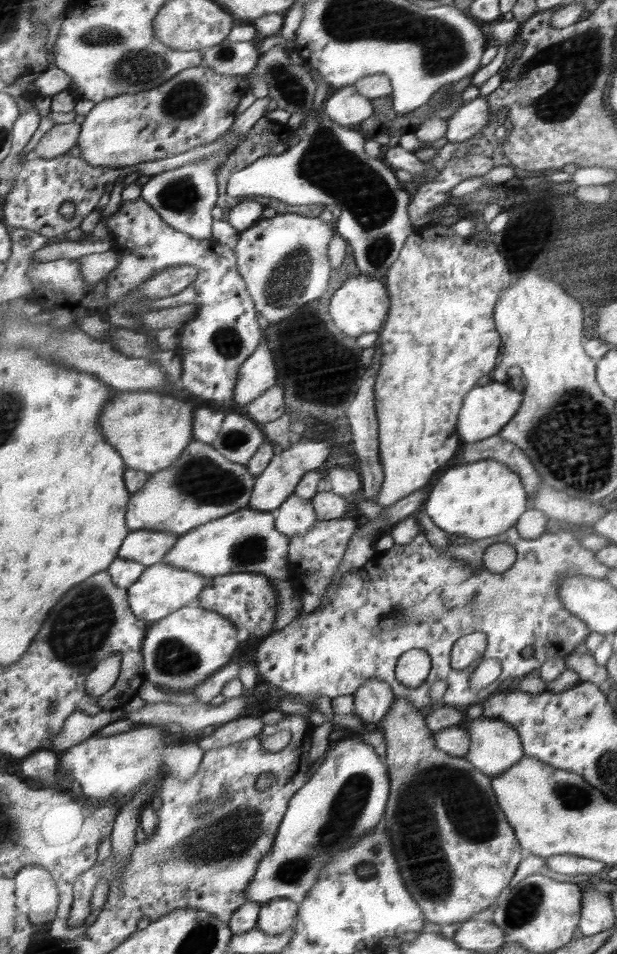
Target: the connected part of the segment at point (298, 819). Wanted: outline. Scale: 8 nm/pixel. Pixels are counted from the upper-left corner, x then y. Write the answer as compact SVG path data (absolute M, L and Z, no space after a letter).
M351 732L332 743L332 749L327 752L323 764L314 776L310 777L309 783L290 799L289 808L278 829L273 849L257 867L257 872L245 892L246 900L260 904L268 903L272 899L303 902L320 878L321 871L325 870L327 864L333 862L335 856L348 851L352 844L356 844L373 828L380 828L376 824L382 822L391 787L392 777L390 777L388 765L376 754L373 746L361 741L359 737L351 738Z

